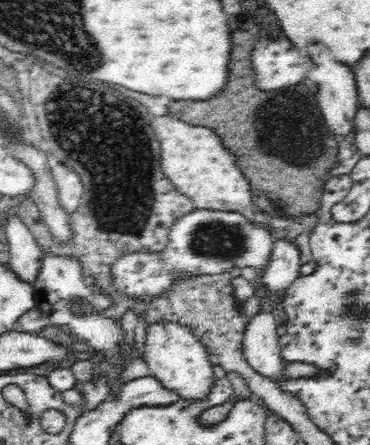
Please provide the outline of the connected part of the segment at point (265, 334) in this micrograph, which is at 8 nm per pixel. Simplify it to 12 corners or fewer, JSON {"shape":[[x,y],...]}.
{"shape":[[267,311],[247,317],[243,352],[250,364],[278,380],[322,377],[313,363],[282,365],[280,320]]}

